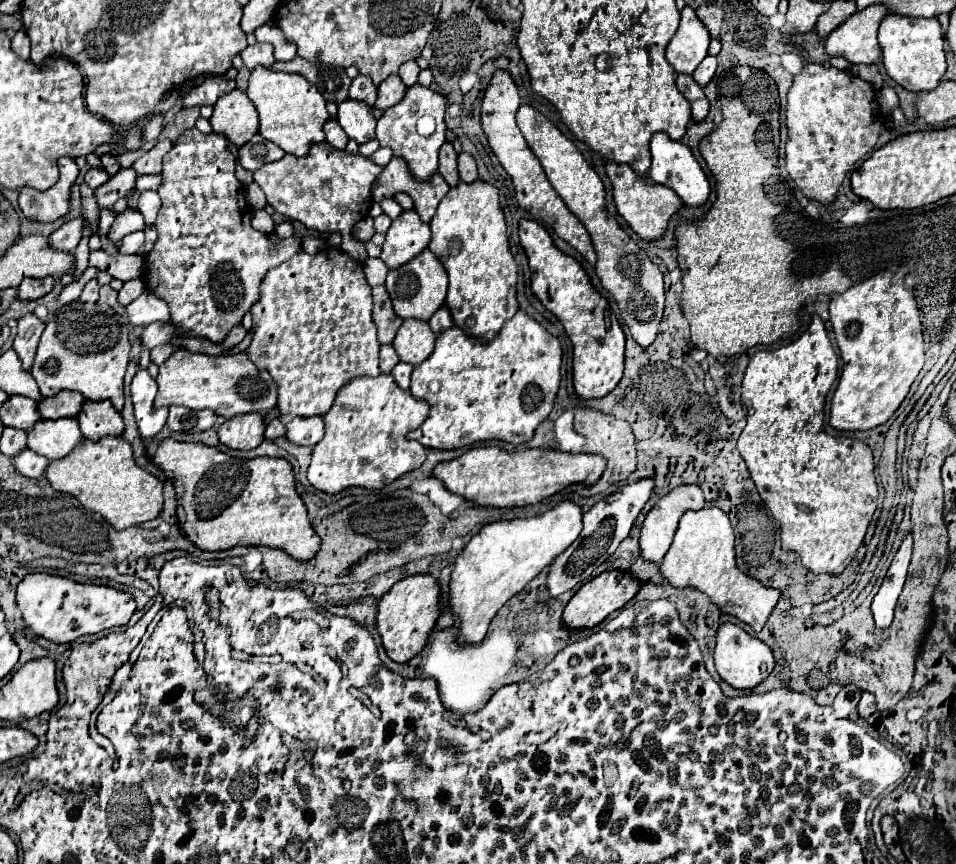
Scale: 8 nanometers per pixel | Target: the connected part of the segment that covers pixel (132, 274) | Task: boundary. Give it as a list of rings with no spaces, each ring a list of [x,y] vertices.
[[[91,251],[89,256],[89,266],[98,267],[102,271],[108,269],[108,273],[113,278],[120,281],[136,279],[144,271],[144,259],[140,255],[125,255],[118,251],[114,256],[110,256],[106,251]]]

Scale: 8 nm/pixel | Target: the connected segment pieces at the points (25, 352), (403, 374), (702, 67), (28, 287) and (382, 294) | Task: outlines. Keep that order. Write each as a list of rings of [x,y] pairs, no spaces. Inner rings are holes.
[[[26,313],[22,319],[18,319],[18,335],[14,341],[14,351],[24,363],[24,369],[32,369],[32,359],[36,357],[36,347],[40,343],[40,335],[44,331],[44,323],[34,315]]]
[[[398,363],[398,365],[394,367],[394,371],[392,371],[392,377],[396,379],[396,383],[398,383],[404,391],[408,391],[408,387],[410,387],[410,375],[412,375],[412,371],[414,371],[414,367],[408,365],[408,363]]]
[[[708,55],[700,65],[698,65],[698,69],[694,71],[694,79],[700,83],[700,87],[706,87],[708,83],[710,83],[710,79],[714,77],[714,73],[716,73],[716,57],[712,57],[712,55]]]
[[[42,277],[42,279],[24,279],[18,287],[18,299],[20,301],[36,301],[52,291],[54,277]]]
[[[376,285],[372,289],[372,295],[374,295],[372,317],[374,317],[374,323],[378,327],[378,341],[380,341],[380,345],[392,343],[394,337],[396,337],[396,331],[402,325],[402,319],[394,313],[390,295],[388,295],[384,285]]]

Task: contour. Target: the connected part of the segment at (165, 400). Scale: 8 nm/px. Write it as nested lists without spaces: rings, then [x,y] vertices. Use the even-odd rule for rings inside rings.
[[[174,349],[174,353],[162,363],[156,377],[158,395],[156,407],[184,405],[188,409],[210,409],[212,413],[230,419],[236,415],[258,411],[266,415],[276,409],[276,381],[268,371],[256,369],[246,353],[234,353],[226,357],[212,357],[204,353],[192,353],[188,349]]]

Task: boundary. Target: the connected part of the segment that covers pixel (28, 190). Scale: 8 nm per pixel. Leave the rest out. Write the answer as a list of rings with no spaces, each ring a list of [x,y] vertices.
[[[60,157],[60,179],[48,191],[36,191],[32,187],[24,187],[20,191],[20,209],[24,217],[40,223],[56,221],[70,211],[70,189],[78,177],[78,165],[72,157]]]

